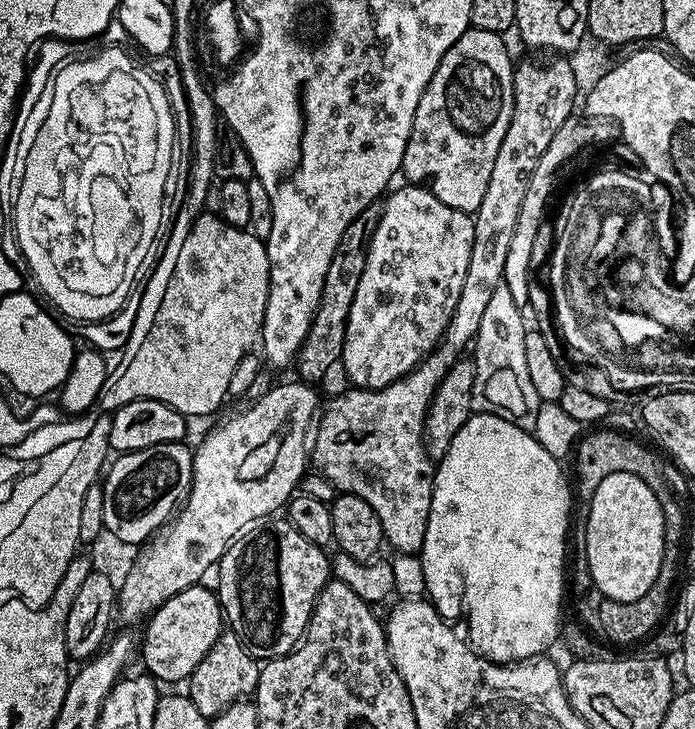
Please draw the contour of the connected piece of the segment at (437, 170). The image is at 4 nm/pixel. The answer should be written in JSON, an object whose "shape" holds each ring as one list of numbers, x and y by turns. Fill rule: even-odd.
{"shape":[[469,27,467,32,446,50,434,78,426,86,414,114,414,126,406,142,406,154,400,163,405,181,427,186,446,206,454,210,474,214,482,206,490,174,494,171,494,158,498,158,498,146,506,138,510,118,514,110,514,60,508,57,508,48,494,32]]}

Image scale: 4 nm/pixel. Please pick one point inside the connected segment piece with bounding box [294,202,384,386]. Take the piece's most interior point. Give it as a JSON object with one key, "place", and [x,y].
{"place":[323,347]}

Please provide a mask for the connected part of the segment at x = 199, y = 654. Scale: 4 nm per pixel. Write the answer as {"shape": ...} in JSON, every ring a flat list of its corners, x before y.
{"shape":[[204,584,192,585,157,607,145,623,140,655,145,671,159,683,183,683,192,676,202,658,224,630,223,608,217,593]]}

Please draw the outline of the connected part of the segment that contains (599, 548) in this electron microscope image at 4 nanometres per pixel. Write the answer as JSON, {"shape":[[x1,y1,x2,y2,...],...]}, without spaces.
{"shape":[[625,472,606,474,606,478,598,482,598,490,594,490,586,508,588,508,588,521,584,524,582,550,588,559,588,569,594,586,605,600,634,602,642,598,642,594,646,594,646,590,654,586,664,557,664,515,654,490,650,490,646,481,634,474]]}

